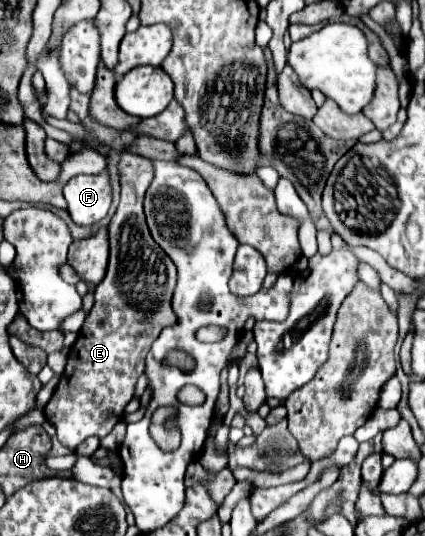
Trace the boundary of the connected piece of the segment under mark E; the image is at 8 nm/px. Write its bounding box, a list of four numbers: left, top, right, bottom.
[44,151,176,449]

